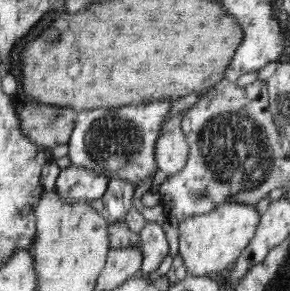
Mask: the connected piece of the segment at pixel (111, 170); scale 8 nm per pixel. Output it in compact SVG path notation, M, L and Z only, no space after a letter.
M174 99L150 104L130 104L116 108L96 108L77 113L74 128L68 142L72 165L99 172L109 179L122 179L138 186L144 180L152 180L156 172L154 148L161 128L168 121Z

